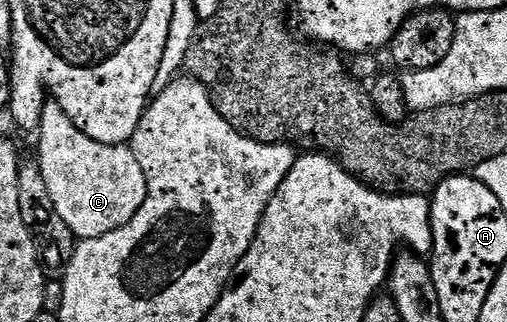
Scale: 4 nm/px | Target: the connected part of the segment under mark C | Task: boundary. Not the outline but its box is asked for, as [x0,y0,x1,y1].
[38,102,148,241]

